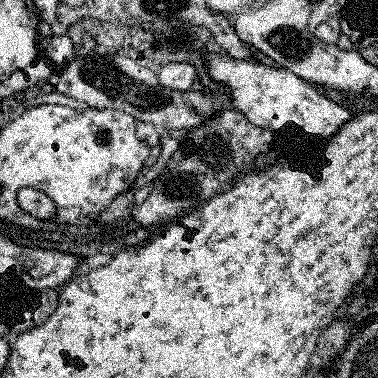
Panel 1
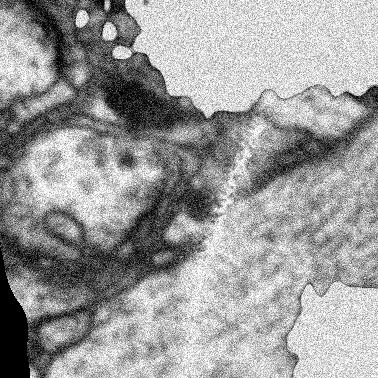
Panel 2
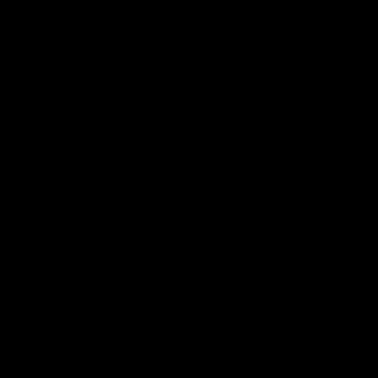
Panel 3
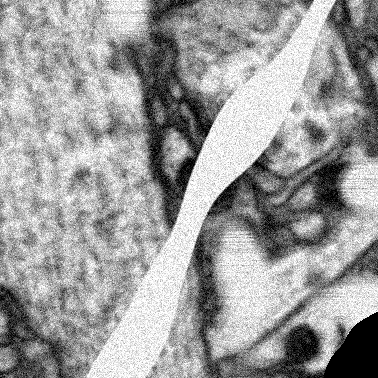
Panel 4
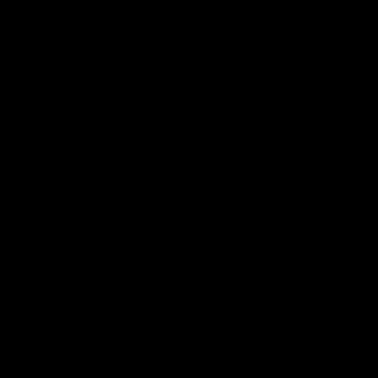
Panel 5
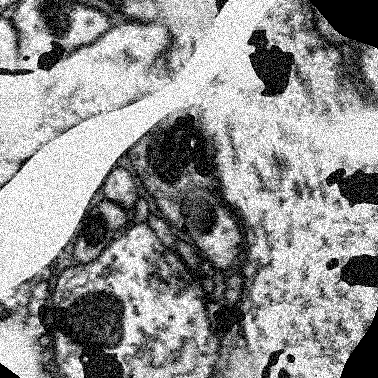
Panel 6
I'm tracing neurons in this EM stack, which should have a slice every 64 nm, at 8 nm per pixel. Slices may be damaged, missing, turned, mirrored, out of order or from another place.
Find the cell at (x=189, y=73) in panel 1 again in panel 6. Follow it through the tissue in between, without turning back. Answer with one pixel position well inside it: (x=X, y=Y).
(x=118, y=185)

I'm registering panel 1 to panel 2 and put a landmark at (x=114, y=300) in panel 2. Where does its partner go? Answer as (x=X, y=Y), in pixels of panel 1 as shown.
(x=85, y=279)

